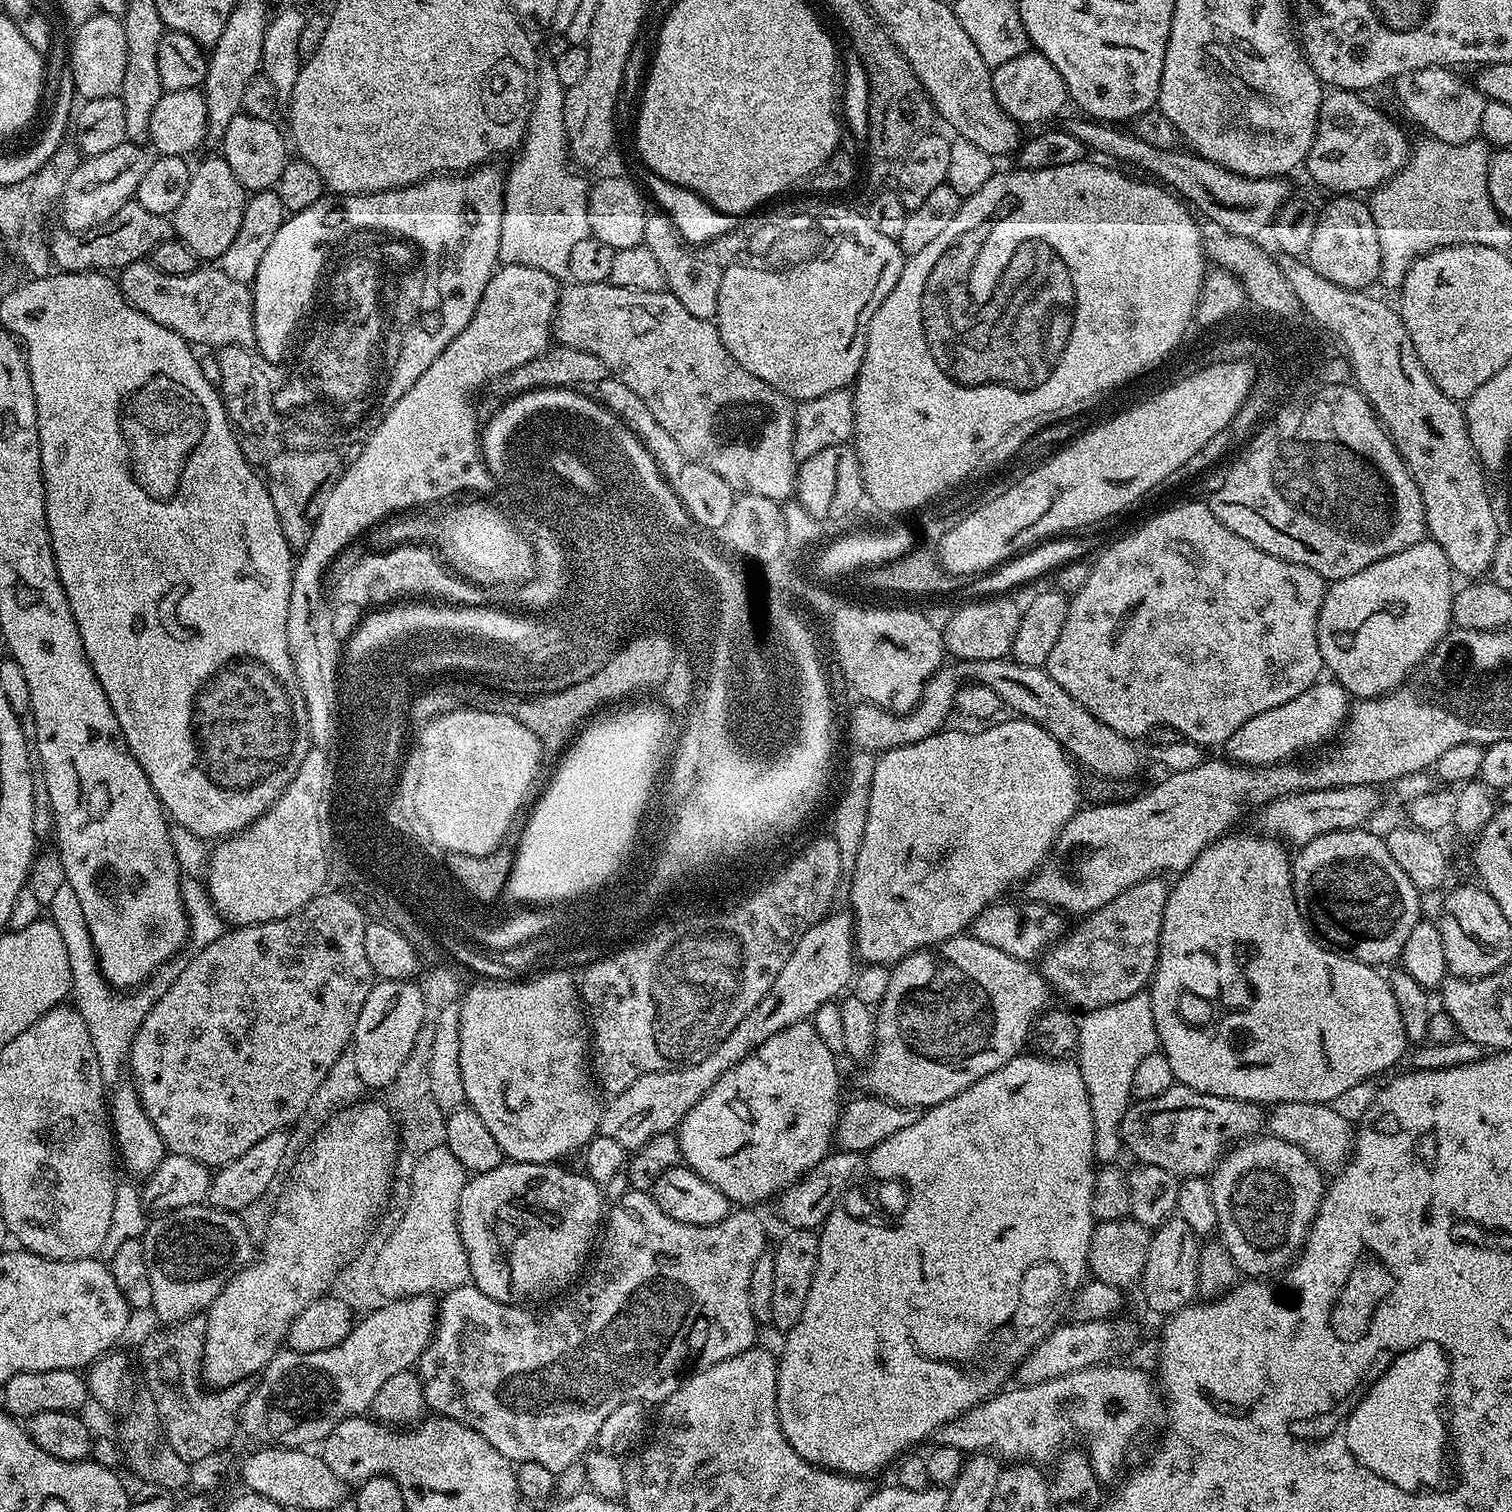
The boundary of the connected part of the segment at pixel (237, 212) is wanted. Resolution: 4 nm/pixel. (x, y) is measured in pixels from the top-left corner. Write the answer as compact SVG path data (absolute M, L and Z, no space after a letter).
M215 155L192 168L186 195L178 205L178 210L170 217L175 235L200 262L219 261L226 246L234 242L234 234L238 234L238 226L242 226L242 210L246 199L244 187L238 178L234 178L234 170L226 166L223 155Z

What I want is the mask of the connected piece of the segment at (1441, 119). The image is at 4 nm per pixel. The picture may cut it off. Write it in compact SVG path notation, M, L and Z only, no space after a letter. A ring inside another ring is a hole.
M1448 66L1439 68L1419 68L1396 77L1396 100L1404 107L1404 112L1431 139L1447 144L1461 144L1477 139L1482 126L1482 110L1486 98L1475 83L1463 80L1459 71Z

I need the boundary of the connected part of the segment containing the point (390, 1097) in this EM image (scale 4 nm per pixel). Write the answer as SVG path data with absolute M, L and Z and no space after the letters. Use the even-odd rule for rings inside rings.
M425 1028L414 1038L414 1047L406 1058L405 1065L398 1070L394 1082L388 1085L384 1102L390 1113L396 1117L399 1128L401 1153L409 1160L415 1159L426 1150L441 1147L445 1138L446 1114L440 1104L433 1098L430 1090L429 1062L430 1050L433 1049L434 1032Z

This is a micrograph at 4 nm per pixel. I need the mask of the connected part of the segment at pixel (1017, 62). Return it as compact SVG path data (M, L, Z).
M1035 50L1018 54L1018 58L1010 58L1010 62L995 65L992 68L992 85L998 106L1002 106L1007 116L1021 126L1055 121L1052 119L1063 110L1064 104L1069 103L1062 74L1058 74L1052 63Z

